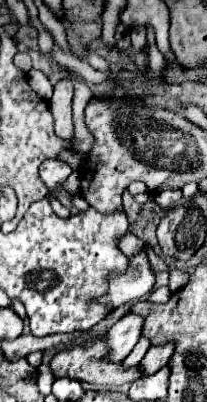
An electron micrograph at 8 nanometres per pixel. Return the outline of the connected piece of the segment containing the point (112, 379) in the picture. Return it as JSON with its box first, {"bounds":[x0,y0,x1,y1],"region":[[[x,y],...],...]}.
{"bounds":[49,338,141,386],"region":[[[97,338],[83,346],[59,352],[49,366],[55,378],[75,378],[81,382],[95,382],[105,386],[119,386],[125,382],[133,382],[141,376],[137,366],[123,368],[121,362],[101,362],[103,354],[103,340]]]}

